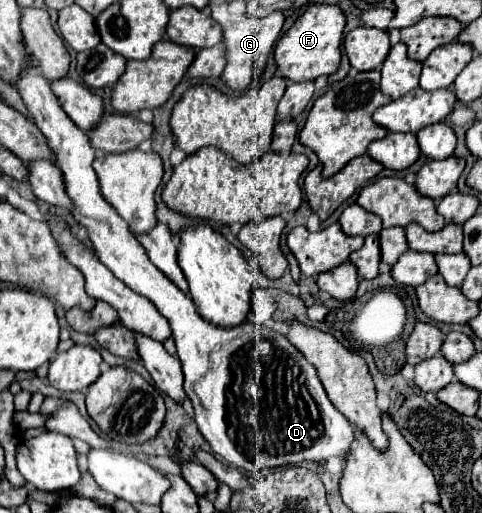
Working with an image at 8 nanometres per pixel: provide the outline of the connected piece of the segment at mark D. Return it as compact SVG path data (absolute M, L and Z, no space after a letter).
M32 57L20 77L18 93L56 153L56 165L62 169L66 191L74 201L74 219L88 227L100 261L130 289L148 297L168 319L178 349L176 355L182 361L184 391L196 409L196 425L212 451L246 473L300 461L324 461L330 455L344 457L354 441L354 431L326 397L316 369L274 329L256 329L250 321L236 327L220 327L202 319L192 299L148 261L146 249L130 233L126 221L102 201L92 169L94 149L90 147L90 137L58 105L50 81L40 73Z

